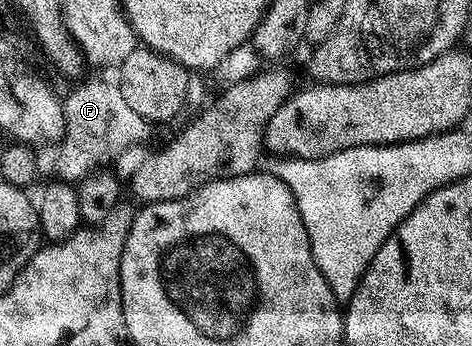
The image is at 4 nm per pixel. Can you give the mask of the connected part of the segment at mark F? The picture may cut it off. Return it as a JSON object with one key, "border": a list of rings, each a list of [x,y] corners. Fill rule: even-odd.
{"border":[[[91,80],[83,83],[78,83],[79,86],[62,99],[65,132],[53,158],[56,177],[72,184],[91,174],[99,166],[97,164],[114,151],[145,139],[151,130],[146,119],[129,107],[116,81]]]}

